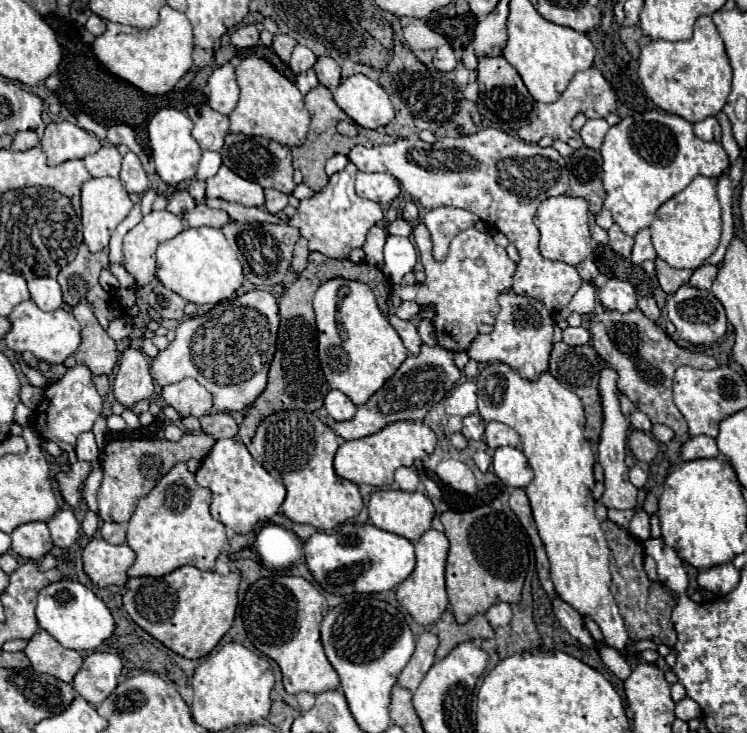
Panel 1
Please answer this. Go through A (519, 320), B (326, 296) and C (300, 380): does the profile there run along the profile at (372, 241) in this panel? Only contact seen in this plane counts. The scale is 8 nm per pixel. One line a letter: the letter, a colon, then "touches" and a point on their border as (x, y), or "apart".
A: apart
B: apart
C: touches (372, 265)

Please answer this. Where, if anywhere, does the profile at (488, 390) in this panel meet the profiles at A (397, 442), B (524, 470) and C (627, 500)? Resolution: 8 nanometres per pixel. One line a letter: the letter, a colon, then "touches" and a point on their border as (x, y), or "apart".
A: apart
B: touches (529, 465)
C: touches (596, 453)

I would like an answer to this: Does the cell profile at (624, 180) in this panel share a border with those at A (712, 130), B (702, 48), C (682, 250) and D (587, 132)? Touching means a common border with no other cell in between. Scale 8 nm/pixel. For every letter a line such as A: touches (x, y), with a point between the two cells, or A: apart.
A: touches (702, 139)
B: touches (674, 114)
C: touches (679, 192)
D: touches (603, 138)

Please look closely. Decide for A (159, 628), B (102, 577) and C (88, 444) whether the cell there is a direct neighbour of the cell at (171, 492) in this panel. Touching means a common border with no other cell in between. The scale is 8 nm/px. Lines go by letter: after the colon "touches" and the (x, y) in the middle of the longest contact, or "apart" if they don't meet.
A: touches (172, 571)
B: touches (134, 559)
C: apart

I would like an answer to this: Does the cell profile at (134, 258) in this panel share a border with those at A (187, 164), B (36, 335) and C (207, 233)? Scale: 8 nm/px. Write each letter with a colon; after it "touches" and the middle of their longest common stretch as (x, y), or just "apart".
A: apart
B: apart
C: touches (157, 248)

